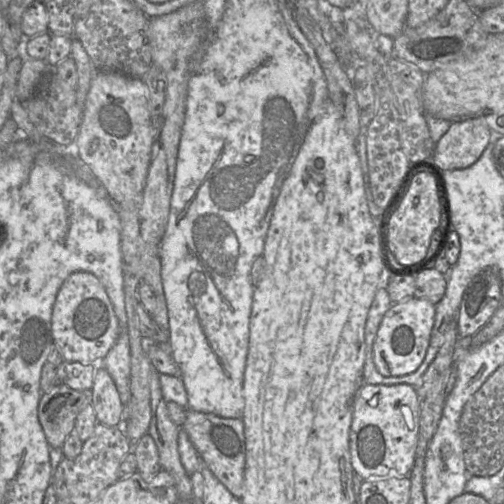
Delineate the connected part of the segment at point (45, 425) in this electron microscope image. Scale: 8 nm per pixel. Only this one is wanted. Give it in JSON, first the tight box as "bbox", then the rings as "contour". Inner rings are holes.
{"bbox":[38,384,91,448],"contour":[[[59,384],[41,395],[38,419],[50,448],[61,448],[66,438],[74,432],[76,417],[91,403],[90,391],[77,391]]]}

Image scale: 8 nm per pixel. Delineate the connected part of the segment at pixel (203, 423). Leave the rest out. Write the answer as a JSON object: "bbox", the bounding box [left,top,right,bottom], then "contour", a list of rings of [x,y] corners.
{"bbox":[182,409,246,499],"contour":[[[186,409],[182,425],[202,462],[237,499],[244,496],[246,447],[241,418],[224,418],[214,413]]]}

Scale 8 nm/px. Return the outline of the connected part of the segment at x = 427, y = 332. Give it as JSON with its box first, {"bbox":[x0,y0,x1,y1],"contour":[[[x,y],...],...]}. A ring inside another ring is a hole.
{"bbox":[373,297,435,376],"contour":[[[410,297],[391,305],[381,321],[373,344],[373,361],[381,375],[405,376],[420,367],[430,344],[435,313],[435,305],[427,299]]]}

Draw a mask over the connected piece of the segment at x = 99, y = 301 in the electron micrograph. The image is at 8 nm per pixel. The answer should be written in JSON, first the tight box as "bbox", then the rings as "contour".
{"bbox":[51,272,119,362],"contour":[[[90,272],[70,274],[62,283],[53,304],[51,334],[54,345],[67,362],[103,360],[119,334],[119,322],[98,278]]]}

